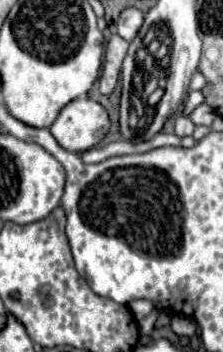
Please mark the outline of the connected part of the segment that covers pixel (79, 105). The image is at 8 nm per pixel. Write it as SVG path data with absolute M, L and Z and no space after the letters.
M81 97L63 107L63 113L59 113L55 125L51 125L51 133L63 149L83 153L99 145L109 133L109 127L107 109L93 99Z

